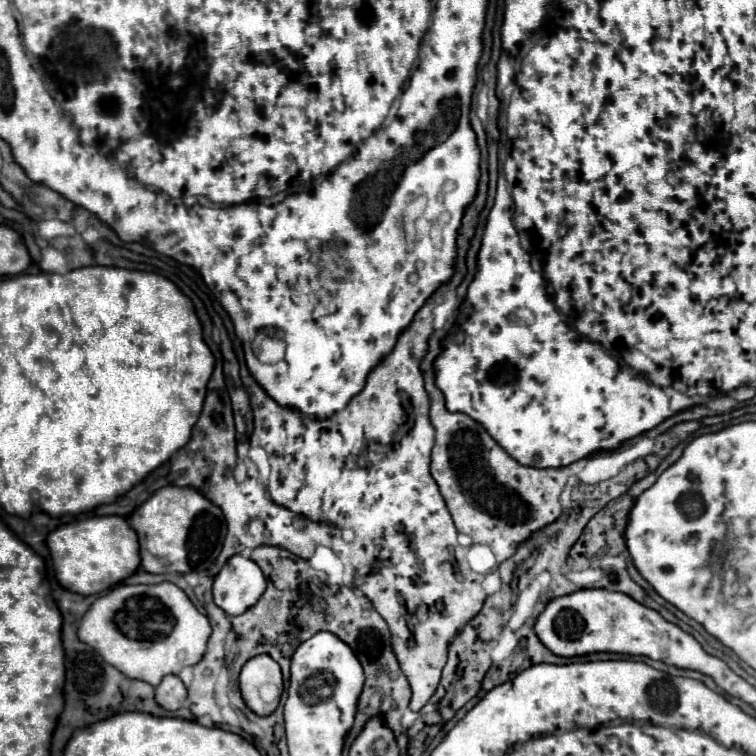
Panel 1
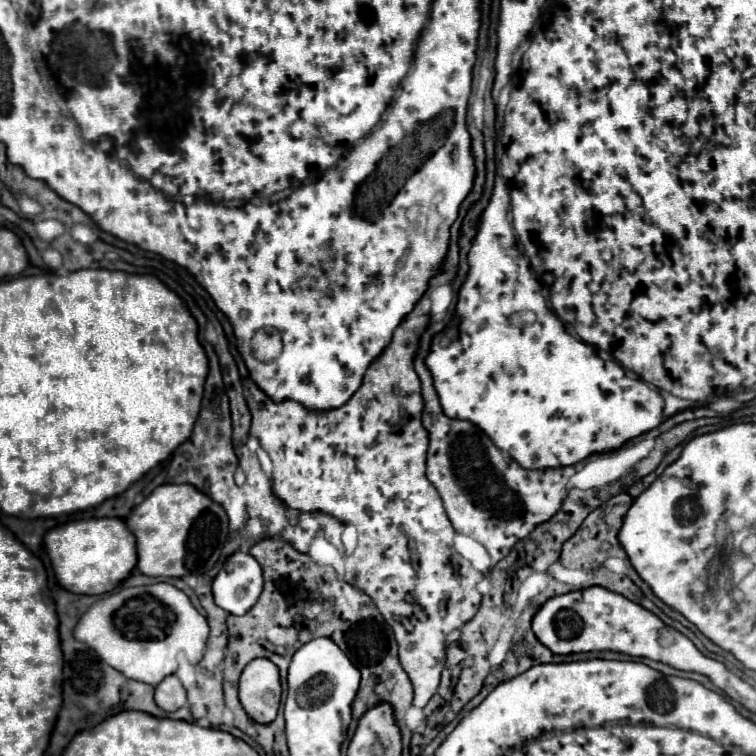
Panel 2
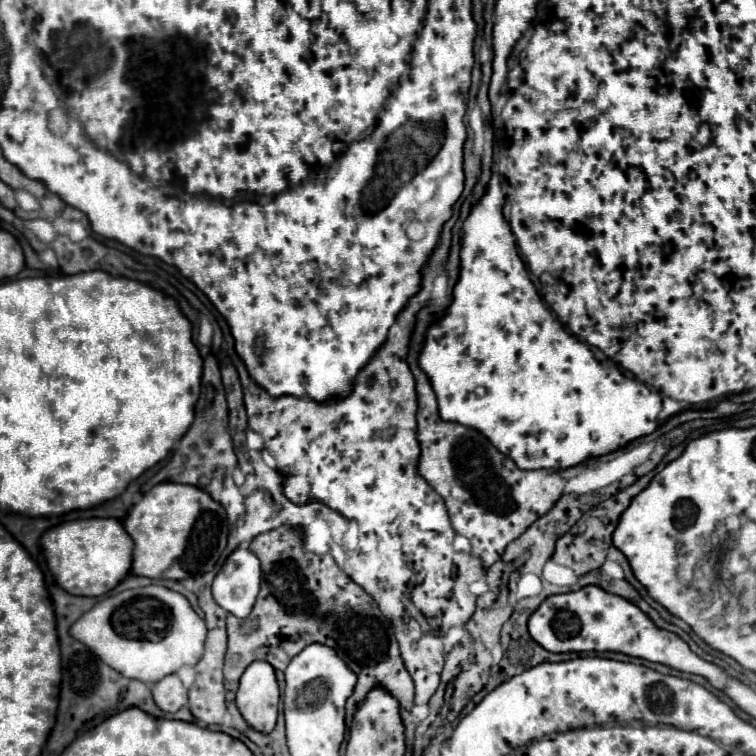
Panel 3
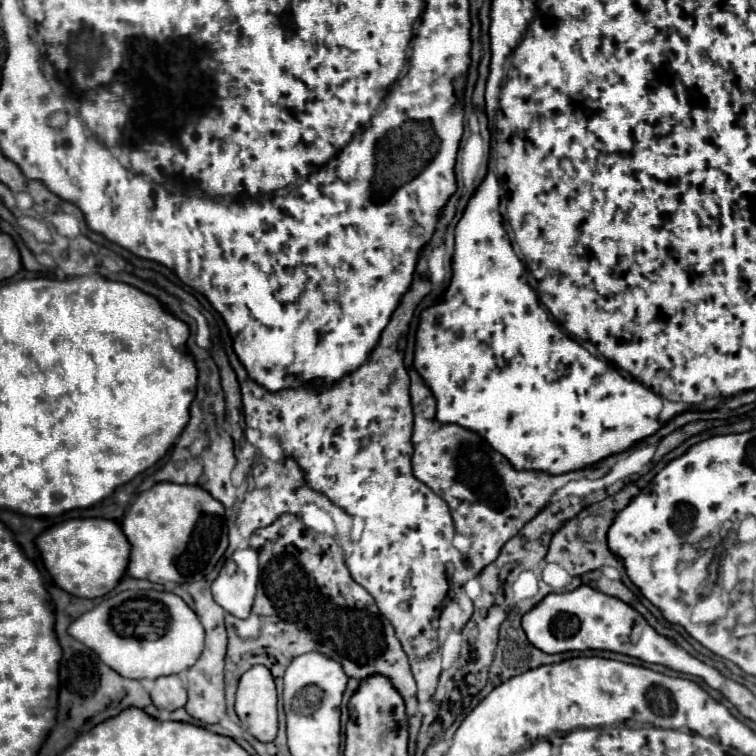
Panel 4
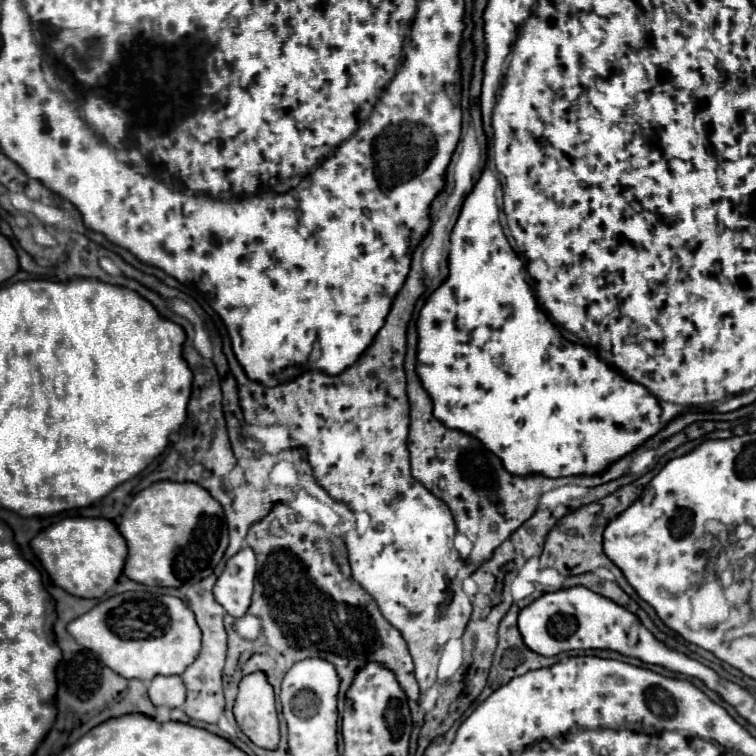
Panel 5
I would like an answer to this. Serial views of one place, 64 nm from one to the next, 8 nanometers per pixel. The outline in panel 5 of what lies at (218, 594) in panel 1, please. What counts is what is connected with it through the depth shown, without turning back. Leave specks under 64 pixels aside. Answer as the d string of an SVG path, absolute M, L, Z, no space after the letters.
M242 548L240 552L236 552L236 556L232 556L226 562L224 572L218 576L216 584L214 584L214 596L216 602L234 618L242 618L248 608L250 608L250 598L254 592L254 578L256 578L256 556L252 552L252 548Z

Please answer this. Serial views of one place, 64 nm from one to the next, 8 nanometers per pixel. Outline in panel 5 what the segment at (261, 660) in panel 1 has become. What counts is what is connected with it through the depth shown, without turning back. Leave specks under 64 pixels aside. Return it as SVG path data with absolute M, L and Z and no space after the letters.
M252 672L248 676L242 678L240 682L240 690L236 696L236 704L234 704L234 716L238 726L242 728L242 732L260 748L276 748L278 740L280 740L280 732L278 732L278 716L276 716L276 700L274 700L274 688L268 684L268 678L264 676L264 672Z

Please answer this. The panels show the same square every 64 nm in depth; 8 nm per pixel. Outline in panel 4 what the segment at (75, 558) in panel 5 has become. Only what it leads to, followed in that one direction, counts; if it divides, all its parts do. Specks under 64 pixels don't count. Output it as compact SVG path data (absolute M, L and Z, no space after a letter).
M78 518L60 522L42 532L36 538L36 546L54 582L68 594L80 598L100 598L108 594L124 576L130 556L130 544L120 524L106 518Z

